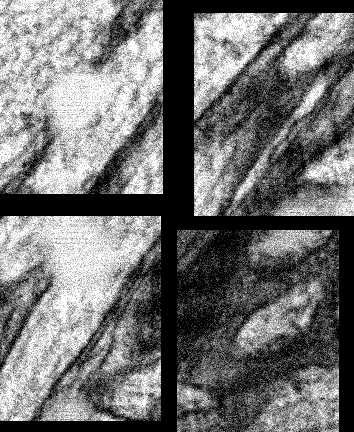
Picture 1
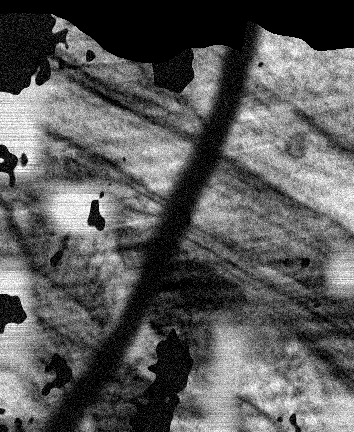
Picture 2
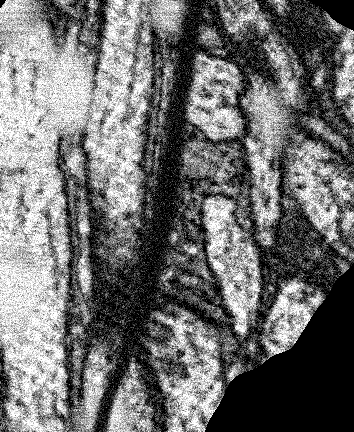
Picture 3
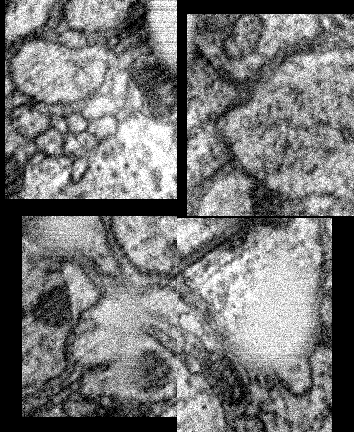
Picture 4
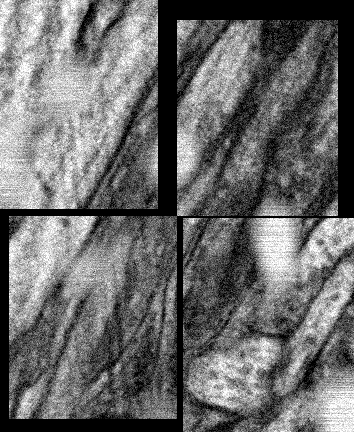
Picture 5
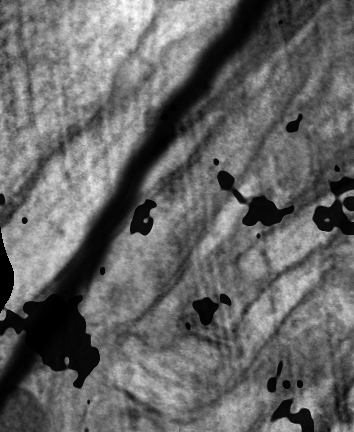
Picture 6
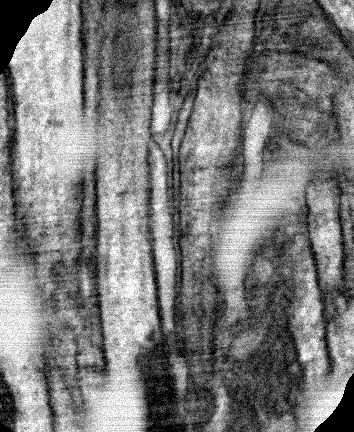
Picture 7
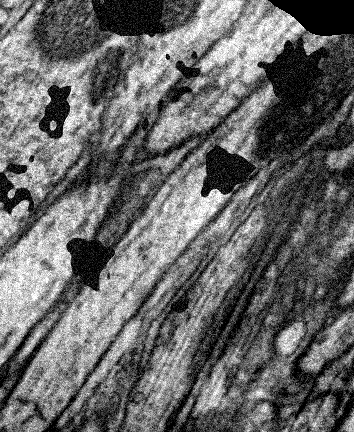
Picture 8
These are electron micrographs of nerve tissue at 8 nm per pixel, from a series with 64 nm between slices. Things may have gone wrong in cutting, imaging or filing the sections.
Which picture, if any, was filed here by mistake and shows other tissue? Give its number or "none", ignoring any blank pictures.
4

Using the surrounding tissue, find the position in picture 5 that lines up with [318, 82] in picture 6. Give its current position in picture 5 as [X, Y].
[324, 85]

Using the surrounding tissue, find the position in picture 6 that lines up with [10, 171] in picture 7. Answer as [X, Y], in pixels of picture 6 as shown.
[46, 161]

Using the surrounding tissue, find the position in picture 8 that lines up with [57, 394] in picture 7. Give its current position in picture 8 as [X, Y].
[217, 53]

